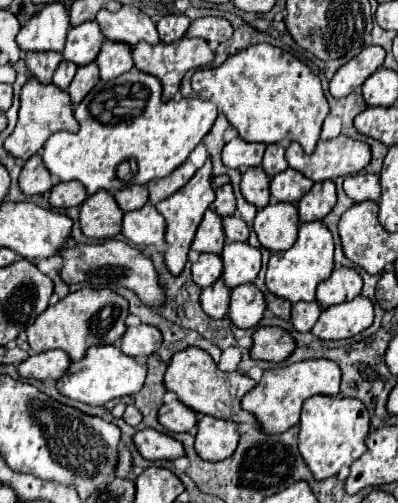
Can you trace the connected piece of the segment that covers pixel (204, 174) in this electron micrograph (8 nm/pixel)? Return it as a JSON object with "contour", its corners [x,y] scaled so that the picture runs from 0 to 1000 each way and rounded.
{"contour":[[[518,316],[518,324],[492,340],[492,348],[452,376],[442,380],[437,388],[427,388],[422,396],[402,400],[392,408],[392,416],[412,427],[422,451],[417,451],[417,483],[427,487],[422,499],[417,499],[417,527],[422,535],[447,547],[462,527],[467,527],[467,515],[472,515],[472,495],[477,495],[477,483],[487,475],[487,463],[513,431],[513,419],[528,412],[528,404],[538,400],[538,372],[533,372],[533,316]]]}

